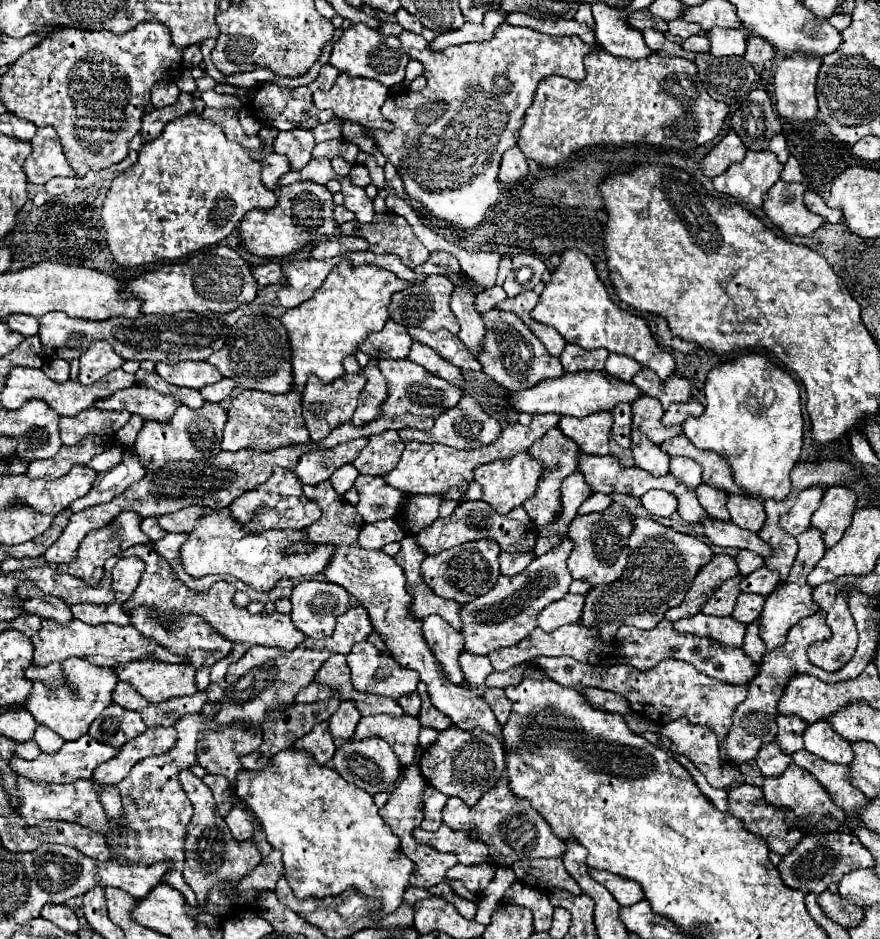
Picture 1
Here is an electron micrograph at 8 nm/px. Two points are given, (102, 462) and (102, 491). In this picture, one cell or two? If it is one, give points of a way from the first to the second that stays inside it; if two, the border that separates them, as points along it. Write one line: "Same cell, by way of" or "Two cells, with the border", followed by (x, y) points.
Two cells, with the border (99, 474), (113, 469), (122, 461), (123, 448)

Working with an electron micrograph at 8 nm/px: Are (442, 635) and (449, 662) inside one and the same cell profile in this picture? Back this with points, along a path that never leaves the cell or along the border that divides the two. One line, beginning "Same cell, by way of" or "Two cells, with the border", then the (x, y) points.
Same cell, by way of (443, 649)

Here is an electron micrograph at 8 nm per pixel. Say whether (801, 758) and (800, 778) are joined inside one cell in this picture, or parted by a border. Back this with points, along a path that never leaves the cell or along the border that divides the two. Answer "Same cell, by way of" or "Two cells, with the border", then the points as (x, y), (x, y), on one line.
Two cells, with the border (793, 762), (798, 767), (806, 769), (806, 771), (809, 771), (818, 778), (818, 781), (832, 795), (836, 805), (844, 809), (846, 816)

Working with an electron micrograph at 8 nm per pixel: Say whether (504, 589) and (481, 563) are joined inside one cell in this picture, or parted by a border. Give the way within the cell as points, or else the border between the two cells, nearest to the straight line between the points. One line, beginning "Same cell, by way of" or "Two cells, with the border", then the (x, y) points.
Two cells, with the border (461, 606), (464, 603), (473, 601), (476, 597), (480, 597), (480, 595), (489, 593), (500, 576)

